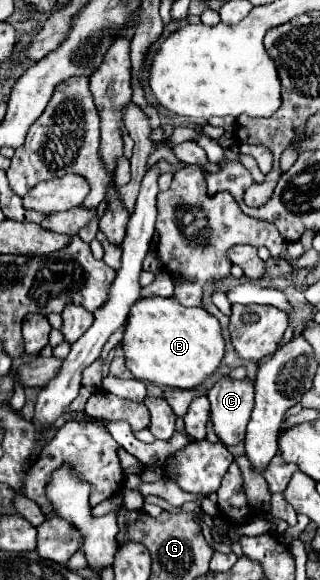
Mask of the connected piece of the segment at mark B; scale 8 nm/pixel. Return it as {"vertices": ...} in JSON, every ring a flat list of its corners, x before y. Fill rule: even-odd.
{"vertices":[[143,296,137,298,129,310,121,350,127,370,131,370,137,380,157,386,195,388,217,370,225,352,225,342,219,320,205,308,185,308,173,298]]}

